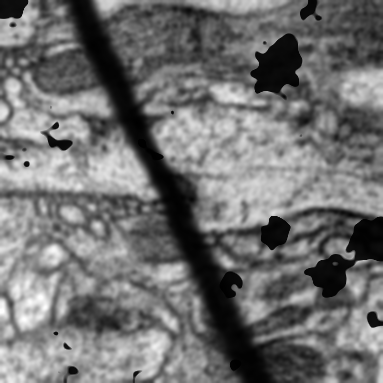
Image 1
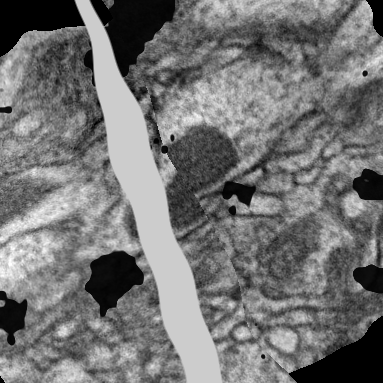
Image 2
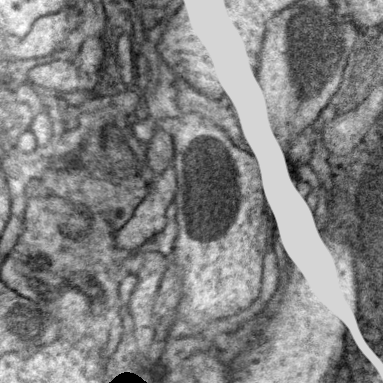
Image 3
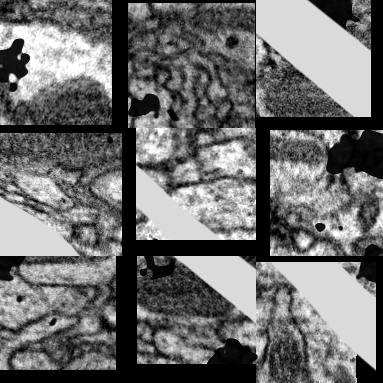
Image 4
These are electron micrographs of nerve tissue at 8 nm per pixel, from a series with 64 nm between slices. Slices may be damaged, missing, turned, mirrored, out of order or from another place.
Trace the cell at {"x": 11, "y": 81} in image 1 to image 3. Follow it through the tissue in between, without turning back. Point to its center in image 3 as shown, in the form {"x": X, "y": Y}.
{"x": 195, "y": 47}

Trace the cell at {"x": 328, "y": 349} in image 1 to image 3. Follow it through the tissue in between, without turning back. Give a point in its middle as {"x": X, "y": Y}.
{"x": 5, "y": 324}

